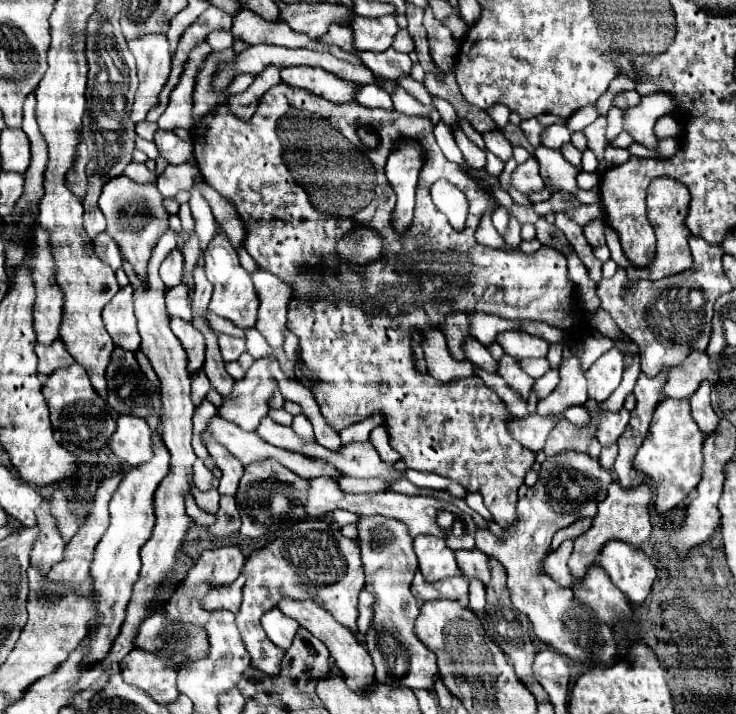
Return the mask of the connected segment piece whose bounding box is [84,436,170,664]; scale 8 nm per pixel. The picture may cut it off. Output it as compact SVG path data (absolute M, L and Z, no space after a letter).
M152 436L152 448L154 448L154 458L146 464L130 468L110 500L110 526L96 546L94 564L92 564L94 598L98 600L98 614L90 622L90 628L96 628L96 634L90 642L92 652L86 656L84 664L102 660L108 654L114 638L118 636L120 626L126 618L126 606L130 602L130 596L132 596L132 590L140 572L138 552L150 540L152 528L156 524L154 492L158 484L164 480L164 476L168 474L170 454L166 452L164 444L154 444L154 436Z

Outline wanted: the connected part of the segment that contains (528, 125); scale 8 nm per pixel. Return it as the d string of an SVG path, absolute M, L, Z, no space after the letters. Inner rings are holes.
M528 118L528 120L522 120L522 124L520 124L520 128L522 128L522 132L526 134L526 138L530 140L530 144L534 146L534 148L538 148L540 144L542 144L542 140L540 140L540 134L542 134L542 124L536 120L536 118Z

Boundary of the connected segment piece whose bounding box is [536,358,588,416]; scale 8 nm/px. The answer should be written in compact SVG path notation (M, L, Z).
M566 358L560 364L560 384L550 396L538 400L536 412L540 416L552 416L566 410L568 406L584 404L588 400L586 388L588 380L586 372L580 366L580 358Z

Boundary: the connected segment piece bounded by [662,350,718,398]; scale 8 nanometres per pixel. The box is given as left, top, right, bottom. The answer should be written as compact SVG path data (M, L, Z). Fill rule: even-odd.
M692 350L680 366L672 368L668 374L668 384L664 388L664 396L676 396L676 398L690 398L694 394L694 388L698 388L698 384L702 380L710 380L716 382L718 380L718 372L712 370L712 362L710 356L706 352L696 352Z

